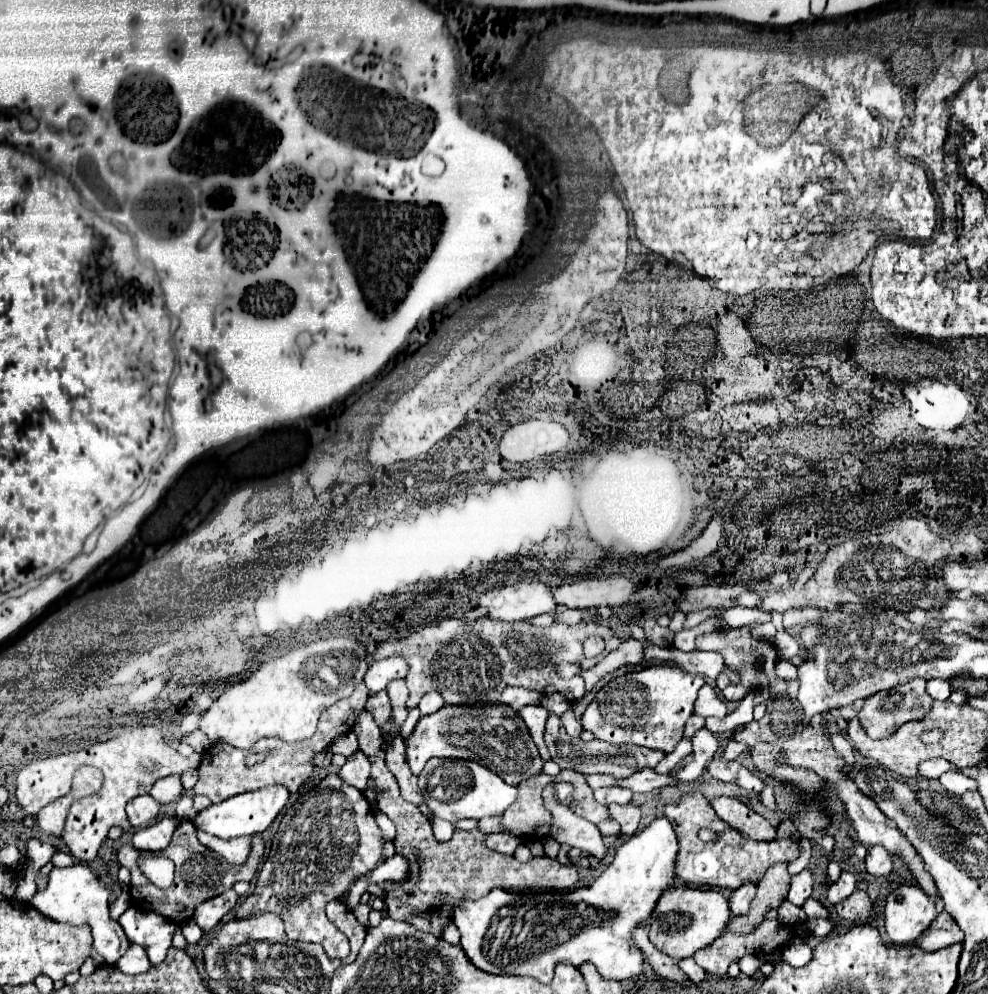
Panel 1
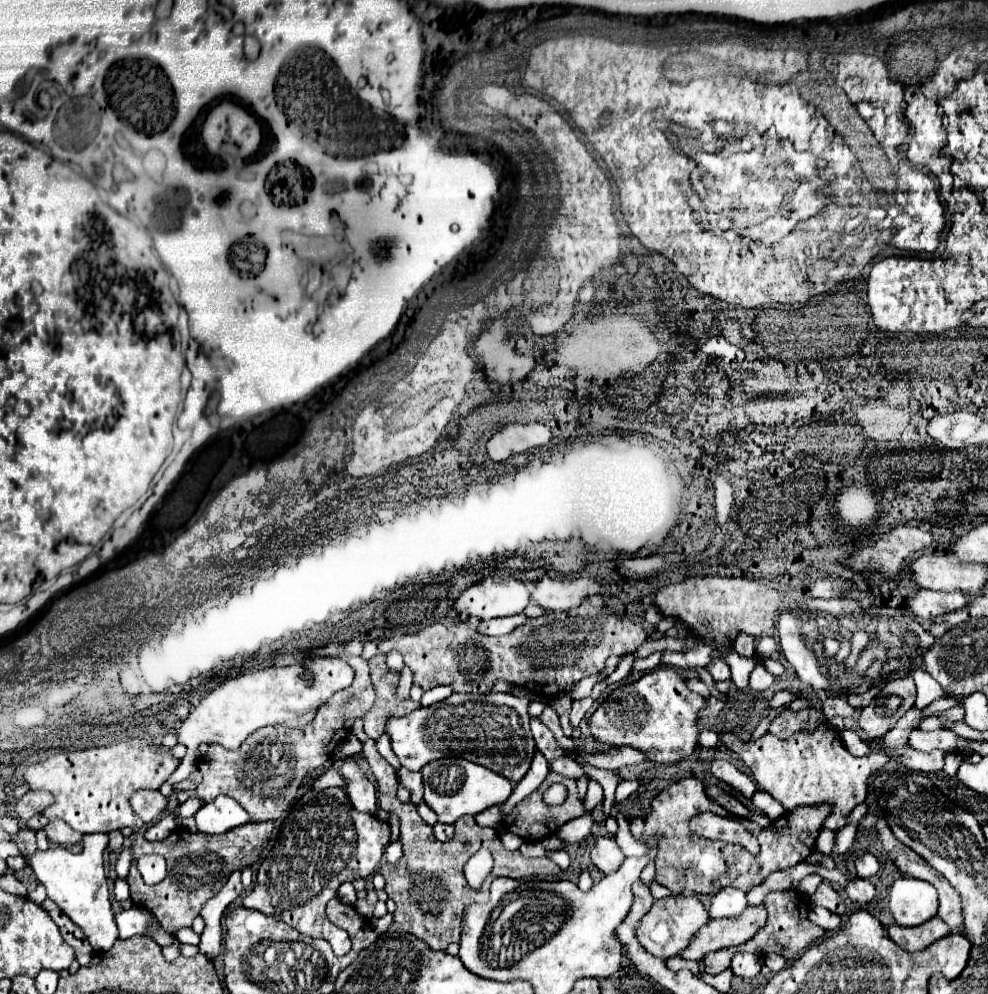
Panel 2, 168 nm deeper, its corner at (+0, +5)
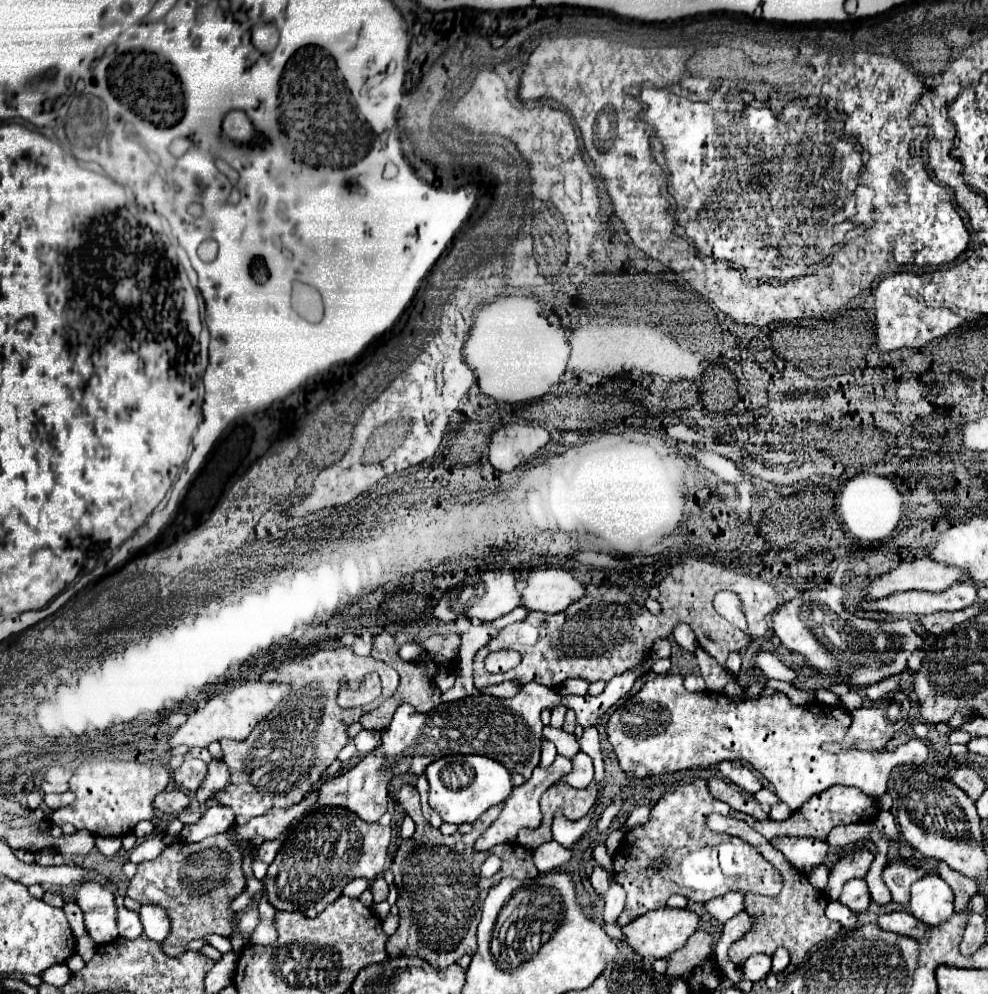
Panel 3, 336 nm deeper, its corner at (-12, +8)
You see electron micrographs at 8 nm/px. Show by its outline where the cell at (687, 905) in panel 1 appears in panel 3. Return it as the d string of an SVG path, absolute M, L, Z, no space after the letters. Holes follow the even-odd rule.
M660 908L660 910L652 910L640 918L636 918L634 922L630 922L628 926L624 926L624 934L628 944L644 958L668 958L672 952L680 950L686 946L688 938L700 928L700 914L696 914L694 910L688 908Z

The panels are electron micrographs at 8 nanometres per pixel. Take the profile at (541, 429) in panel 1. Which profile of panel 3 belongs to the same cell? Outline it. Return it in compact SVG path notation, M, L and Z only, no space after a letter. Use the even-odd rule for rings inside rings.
M512 424L494 432L490 442L490 464L500 472L514 470L522 460L532 456L550 440L542 426Z

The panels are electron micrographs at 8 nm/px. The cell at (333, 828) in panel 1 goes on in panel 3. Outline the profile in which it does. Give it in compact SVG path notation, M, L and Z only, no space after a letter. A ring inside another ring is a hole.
M324 806L304 816L284 840L274 862L268 866L264 878L268 902L276 910L302 910L308 918L314 918L328 908L342 888L362 876L370 882L382 874L390 846L390 826L378 822L362 822L358 814L342 806Z

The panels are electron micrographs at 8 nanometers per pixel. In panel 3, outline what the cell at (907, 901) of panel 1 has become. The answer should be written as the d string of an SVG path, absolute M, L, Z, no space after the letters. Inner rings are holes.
M928 874L911 886L910 912L928 926L938 926L954 914L952 888L938 876Z

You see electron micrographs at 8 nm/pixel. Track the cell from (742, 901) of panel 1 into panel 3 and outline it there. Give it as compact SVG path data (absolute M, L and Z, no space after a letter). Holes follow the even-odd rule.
M728 892L724 894L724 898L714 898L710 902L706 902L706 910L720 922L728 922L732 916L740 914L744 910L744 896L736 894L736 892Z

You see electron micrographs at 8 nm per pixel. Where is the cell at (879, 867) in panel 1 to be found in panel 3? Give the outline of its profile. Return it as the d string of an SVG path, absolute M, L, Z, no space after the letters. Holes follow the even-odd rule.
M862 850L862 852L854 852L852 856L844 856L836 864L832 864L826 896L830 900L838 900L844 882L852 878L864 878L866 872L870 870L872 860L874 860L874 854L868 850Z

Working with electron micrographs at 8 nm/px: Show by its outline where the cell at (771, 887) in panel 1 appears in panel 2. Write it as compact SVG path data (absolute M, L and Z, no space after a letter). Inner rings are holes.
M746 907L740 917L730 919L710 919L708 925L698 929L696 937L690 939L688 947L680 953L682 959L702 961L712 951L720 951L726 947L742 945L744 941L752 939L766 923L766 909L760 907Z

